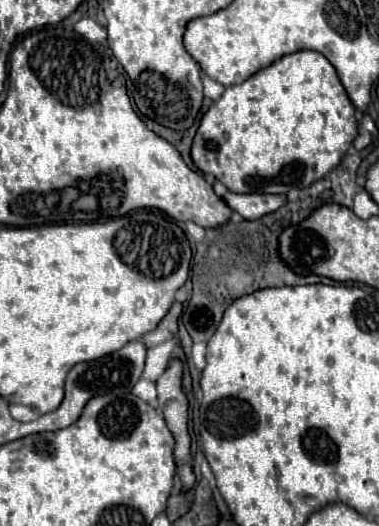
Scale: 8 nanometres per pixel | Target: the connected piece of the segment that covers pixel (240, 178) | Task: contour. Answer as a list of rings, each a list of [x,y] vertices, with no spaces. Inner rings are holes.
[[[300,50],[262,68],[246,82],[228,86],[202,116],[190,156],[200,172],[218,178],[230,192],[286,194],[292,188],[310,186],[340,164],[356,134],[356,108],[352,106],[334,66],[320,52]]]

